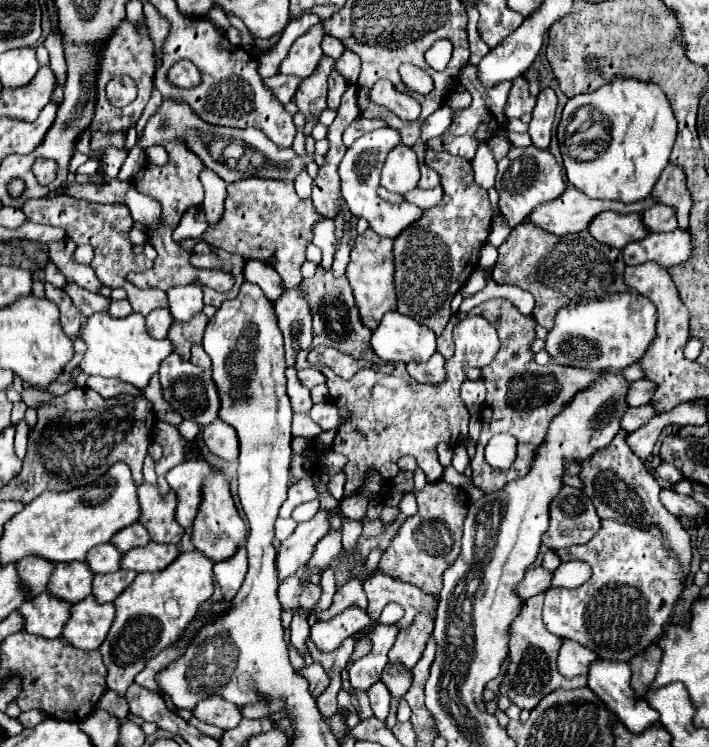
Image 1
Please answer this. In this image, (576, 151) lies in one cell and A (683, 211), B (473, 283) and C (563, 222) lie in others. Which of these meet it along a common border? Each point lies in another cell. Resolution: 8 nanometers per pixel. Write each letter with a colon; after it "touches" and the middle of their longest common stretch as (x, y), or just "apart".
A: touches (658, 178)
B: apart
C: touches (608, 199)

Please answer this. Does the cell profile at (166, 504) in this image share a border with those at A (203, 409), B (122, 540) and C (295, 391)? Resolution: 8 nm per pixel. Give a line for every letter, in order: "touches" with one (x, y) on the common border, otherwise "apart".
A: apart
B: touches (146, 529)
C: apart

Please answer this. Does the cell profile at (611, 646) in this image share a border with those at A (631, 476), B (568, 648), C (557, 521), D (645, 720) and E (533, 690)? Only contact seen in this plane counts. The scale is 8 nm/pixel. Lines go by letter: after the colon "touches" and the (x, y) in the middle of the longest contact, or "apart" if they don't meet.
A: touches (660, 531)
B: touches (583, 646)
C: touches (584, 542)
D: touches (613, 660)
E: touches (543, 621)

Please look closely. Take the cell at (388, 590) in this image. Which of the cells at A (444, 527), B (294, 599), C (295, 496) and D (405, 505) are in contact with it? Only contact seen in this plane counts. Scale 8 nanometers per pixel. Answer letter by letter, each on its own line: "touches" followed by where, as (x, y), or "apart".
A: touches (406, 582)
B: apart
C: apart
D: apart

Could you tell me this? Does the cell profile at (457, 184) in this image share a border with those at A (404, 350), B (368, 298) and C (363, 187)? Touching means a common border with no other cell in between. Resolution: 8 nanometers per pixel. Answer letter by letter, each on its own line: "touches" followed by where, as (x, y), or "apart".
A: touches (417, 321)
B: touches (393, 275)
C: touches (409, 227)

